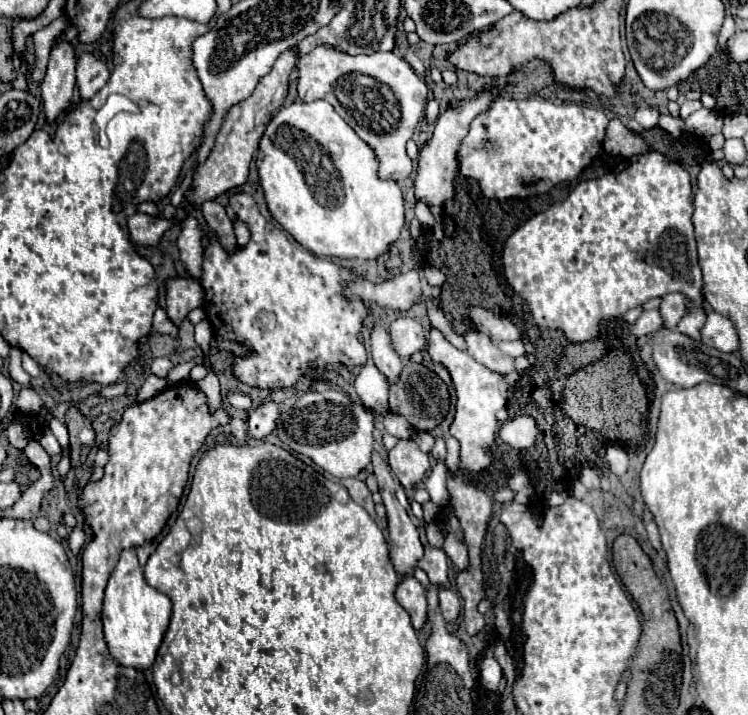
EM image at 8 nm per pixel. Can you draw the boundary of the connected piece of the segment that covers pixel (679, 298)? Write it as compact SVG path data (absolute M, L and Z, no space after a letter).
M669 293L663 297L663 303L661 303L661 315L663 315L663 321L665 321L665 327L667 329L675 329L677 323L689 313L689 297L685 293Z

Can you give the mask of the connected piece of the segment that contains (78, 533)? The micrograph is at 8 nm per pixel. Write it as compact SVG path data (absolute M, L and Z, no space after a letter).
M74 528L68 537L69 548L74 555L78 555L85 545L85 532L83 529Z

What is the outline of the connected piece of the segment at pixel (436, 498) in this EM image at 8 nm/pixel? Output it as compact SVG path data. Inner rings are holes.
M435 463L425 477L423 485L431 495L431 501L437 505L447 505L447 487L445 487L445 477L447 477L447 467L445 463Z

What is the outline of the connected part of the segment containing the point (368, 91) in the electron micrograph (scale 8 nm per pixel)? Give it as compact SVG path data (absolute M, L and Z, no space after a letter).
M317 45L309 55L299 57L297 69L299 97L303 101L329 101L355 133L377 151L381 179L401 181L413 173L413 161L405 151L405 143L413 137L425 111L429 89L403 57L381 51L373 55L347 55L331 45Z

